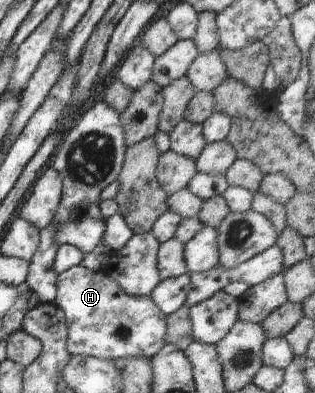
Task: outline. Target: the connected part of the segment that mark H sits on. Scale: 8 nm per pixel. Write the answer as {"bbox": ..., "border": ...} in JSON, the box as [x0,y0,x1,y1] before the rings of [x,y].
{"bbox":[53,265,167,360],"border":[[[83,265],[58,275],[53,302],[64,313],[68,326],[67,352],[101,360],[144,358],[151,360],[166,345],[167,315],[145,297],[132,297],[103,271],[88,271]]]}

